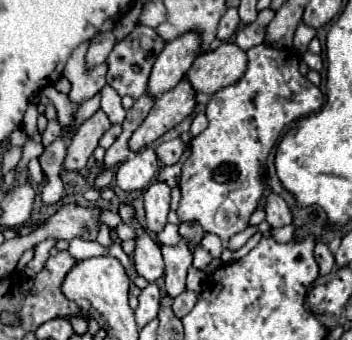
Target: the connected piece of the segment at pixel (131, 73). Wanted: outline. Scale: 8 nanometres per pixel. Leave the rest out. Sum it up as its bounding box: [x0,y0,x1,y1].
[106,25,166,99]

